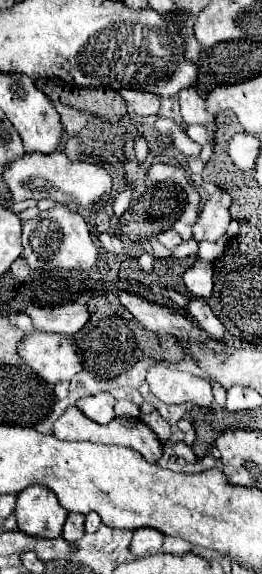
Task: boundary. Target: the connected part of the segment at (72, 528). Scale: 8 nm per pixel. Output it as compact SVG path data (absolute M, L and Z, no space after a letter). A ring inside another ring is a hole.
M68 514L62 538L66 542L76 542L82 536L84 536L84 514Z

